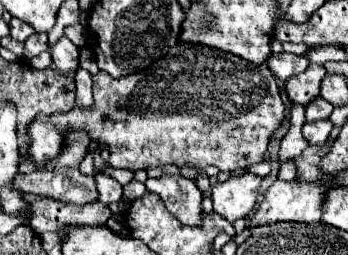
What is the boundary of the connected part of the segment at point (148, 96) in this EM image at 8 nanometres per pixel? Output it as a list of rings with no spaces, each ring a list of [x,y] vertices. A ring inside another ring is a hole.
[[[175,44],[165,58],[153,62],[149,70],[131,74],[129,78],[111,78],[105,72],[93,76],[93,110],[73,108],[67,114],[53,114],[51,118],[37,118],[29,128],[31,148],[29,156],[37,168],[43,168],[49,158],[61,152],[63,134],[67,128],[83,128],[93,140],[109,144],[109,162],[113,168],[145,170],[149,166],[175,164],[177,168],[193,166],[207,168],[215,166],[221,172],[231,172],[237,168],[247,168],[251,164],[263,162],[263,154],[269,144],[269,136],[281,126],[285,106],[279,96],[279,86],[273,72],[267,66],[253,66],[235,54],[225,54],[209,46],[197,44]]]

